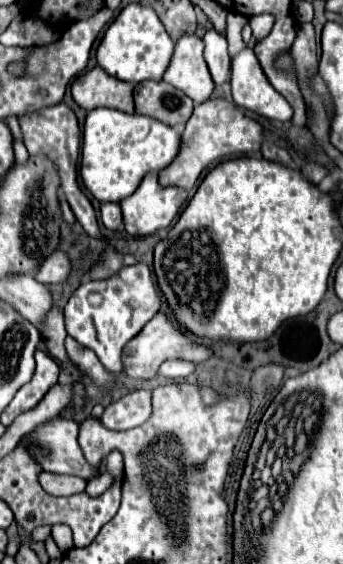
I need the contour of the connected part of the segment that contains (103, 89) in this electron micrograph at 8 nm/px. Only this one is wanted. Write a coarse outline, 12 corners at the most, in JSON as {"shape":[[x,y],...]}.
{"shape":[[101,67],[71,85],[79,107],[135,113],[133,85]]}

